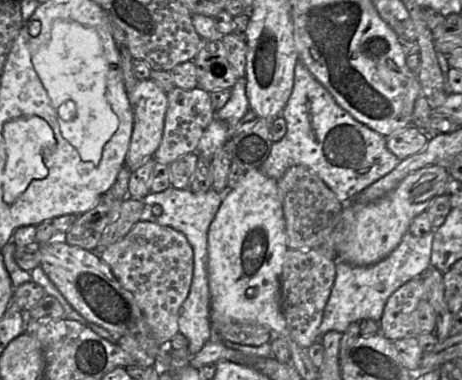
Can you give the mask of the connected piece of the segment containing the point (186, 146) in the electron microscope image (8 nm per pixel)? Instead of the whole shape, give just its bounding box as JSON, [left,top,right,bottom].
[154,86,216,165]

